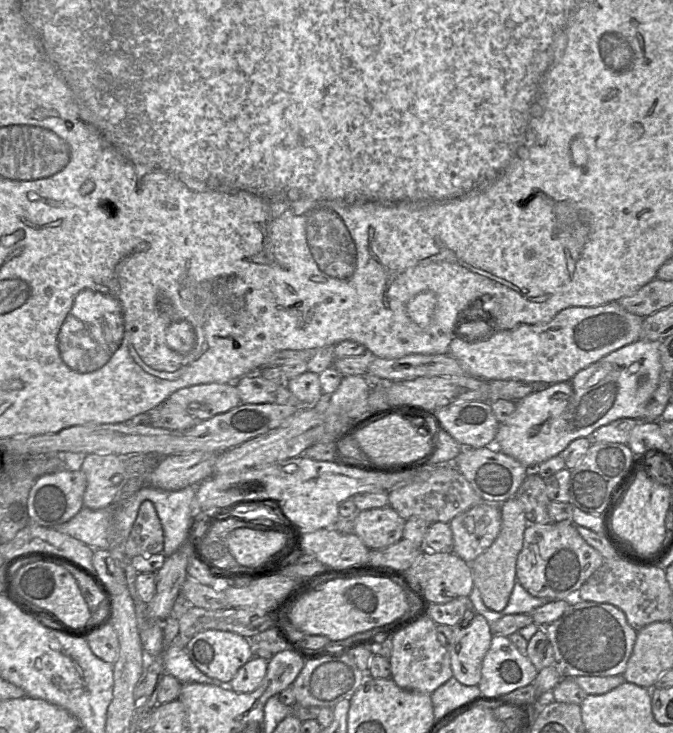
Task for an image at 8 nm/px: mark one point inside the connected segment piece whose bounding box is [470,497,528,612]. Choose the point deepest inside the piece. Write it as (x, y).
(494, 571)

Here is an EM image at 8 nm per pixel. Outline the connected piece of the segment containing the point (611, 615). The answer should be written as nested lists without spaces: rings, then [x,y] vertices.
[[[572,600],[556,621],[543,627],[553,647],[555,666],[563,678],[623,675],[637,637],[619,608],[608,603]]]

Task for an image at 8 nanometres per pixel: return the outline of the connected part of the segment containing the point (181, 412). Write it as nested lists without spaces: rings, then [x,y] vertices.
[[[163,402],[150,410],[148,424],[170,431],[185,431],[196,424],[196,420],[178,404]]]

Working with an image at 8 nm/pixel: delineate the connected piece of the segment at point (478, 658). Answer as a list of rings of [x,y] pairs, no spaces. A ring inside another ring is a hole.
[[[480,614],[453,628],[449,646],[453,677],[465,686],[478,686],[482,661],[488,652],[492,635],[490,624]]]

